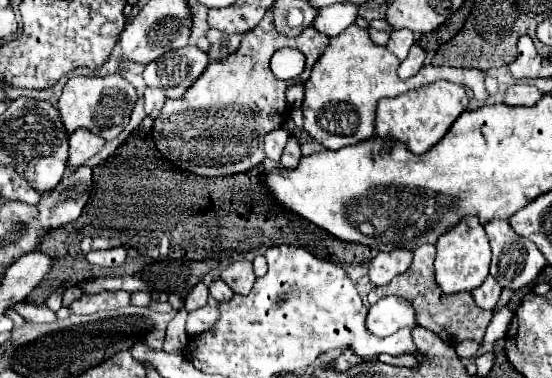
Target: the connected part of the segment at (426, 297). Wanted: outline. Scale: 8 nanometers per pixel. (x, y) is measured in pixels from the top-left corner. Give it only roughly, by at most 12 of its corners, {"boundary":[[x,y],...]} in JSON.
{"boundary":[[436,248],[414,250],[408,272],[367,296],[414,304],[420,326],[450,346],[482,342],[492,312],[470,292],[442,294],[432,266]]}

